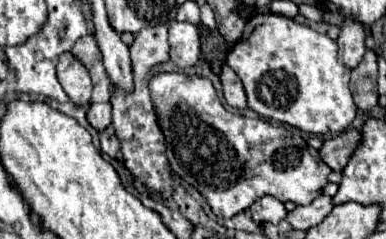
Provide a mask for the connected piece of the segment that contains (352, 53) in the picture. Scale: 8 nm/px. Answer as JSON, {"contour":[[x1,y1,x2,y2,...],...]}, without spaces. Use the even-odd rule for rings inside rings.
{"contour":[[343,17,343,25,341,25,341,35,337,39,339,45,339,63,343,63,349,69,355,69,359,65,359,61,363,59,365,53,365,35,367,35,367,27,363,27,357,19,351,17]]}

